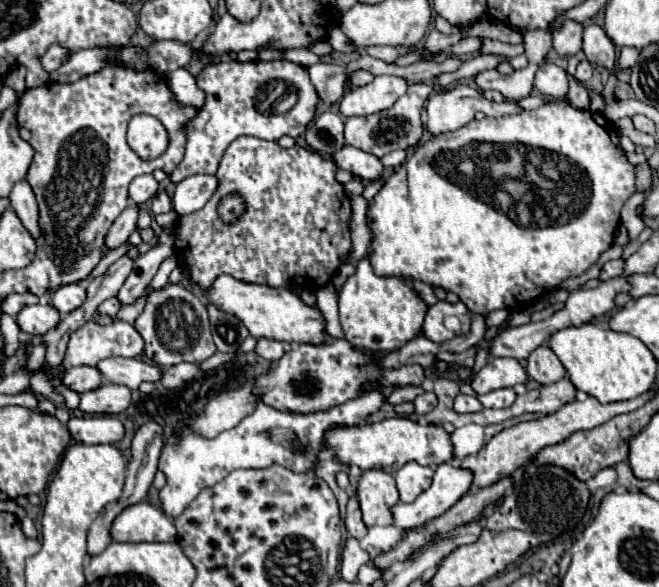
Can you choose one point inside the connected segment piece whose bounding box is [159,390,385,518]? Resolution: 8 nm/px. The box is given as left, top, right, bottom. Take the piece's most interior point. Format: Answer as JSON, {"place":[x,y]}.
{"place":[191,462]}

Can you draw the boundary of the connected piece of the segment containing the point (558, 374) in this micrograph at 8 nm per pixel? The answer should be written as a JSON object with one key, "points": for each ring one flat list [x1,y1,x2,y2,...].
{"points":[[539,346,527,358,527,374,539,384,553,384,565,378,565,368,549,346]]}

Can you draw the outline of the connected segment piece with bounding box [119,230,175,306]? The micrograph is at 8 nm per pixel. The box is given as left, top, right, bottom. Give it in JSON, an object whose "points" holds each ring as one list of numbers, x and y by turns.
{"points":[[163,230,159,234,159,246,151,248,147,254,139,256,135,260,133,272,129,274,129,278,125,280,125,284,119,290,119,302,121,306,127,304,135,304,147,290,147,286,151,284,153,276,157,274,159,264,175,254,175,244,173,244,173,230]]}

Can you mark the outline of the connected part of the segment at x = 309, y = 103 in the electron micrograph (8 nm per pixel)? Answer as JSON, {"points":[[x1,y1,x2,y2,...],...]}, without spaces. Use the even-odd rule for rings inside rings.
{"points":[[227,60,227,62,213,62,207,64,201,74,197,76,197,86,205,92,205,104,197,110,197,114,187,122,185,134,187,134,187,144,185,144,185,158,181,164,173,170,169,176,173,184,181,182,183,178,191,174,215,174,219,160,227,146,245,134,263,138,263,140,279,140,281,136,293,136,297,138,299,134,305,132,307,124,315,116,315,106,317,106,317,90,309,80,309,70,305,66,293,64,289,60,275,60,275,62,239,62,239,60]]}

